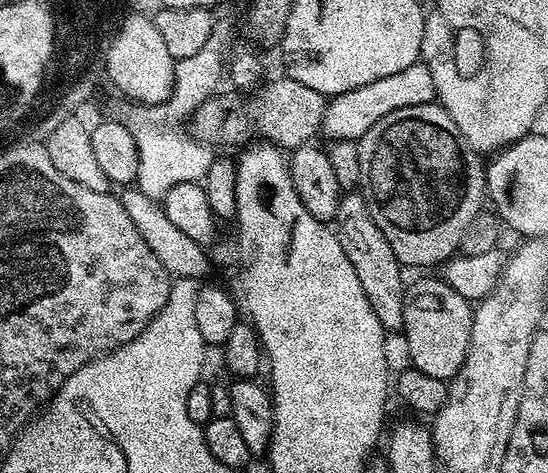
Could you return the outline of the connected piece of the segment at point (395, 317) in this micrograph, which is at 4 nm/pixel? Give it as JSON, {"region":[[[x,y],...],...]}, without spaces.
{"region":[[[352,189],[341,194],[334,223],[336,236],[340,238],[346,257],[350,257],[350,265],[354,265],[354,273],[358,273],[358,282],[362,285],[362,293],[366,293],[366,301],[370,301],[370,309],[374,309],[374,317],[378,317],[385,332],[403,332],[405,272],[398,257],[394,257],[394,249],[390,249],[390,241],[386,241],[382,229],[374,225],[374,217],[370,217],[370,205],[366,205],[359,190]]]}

